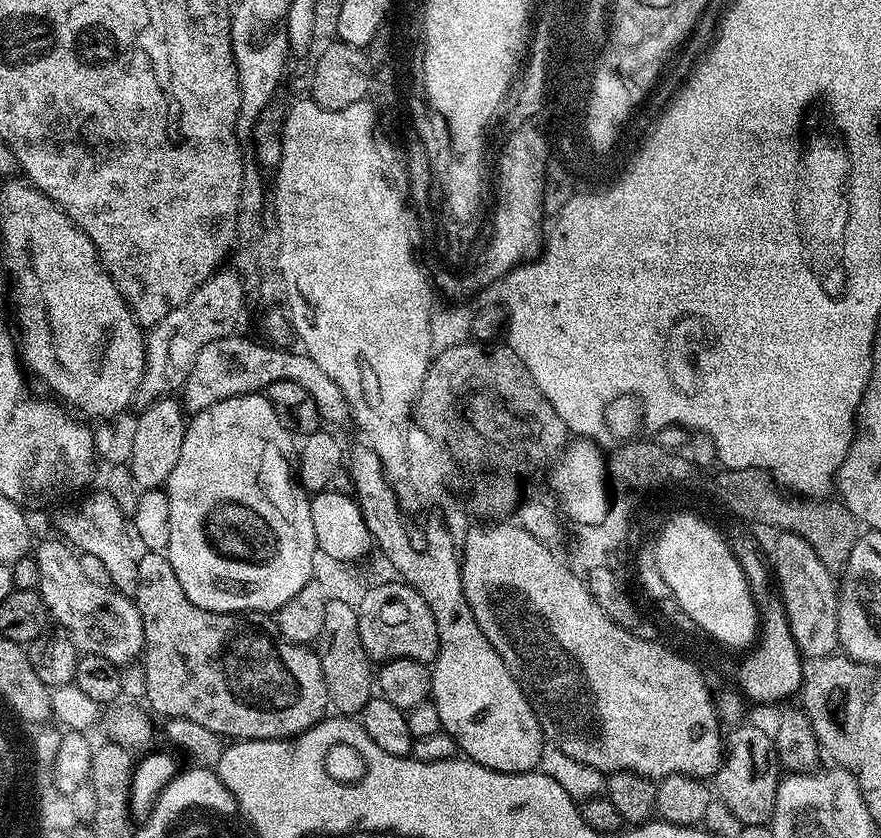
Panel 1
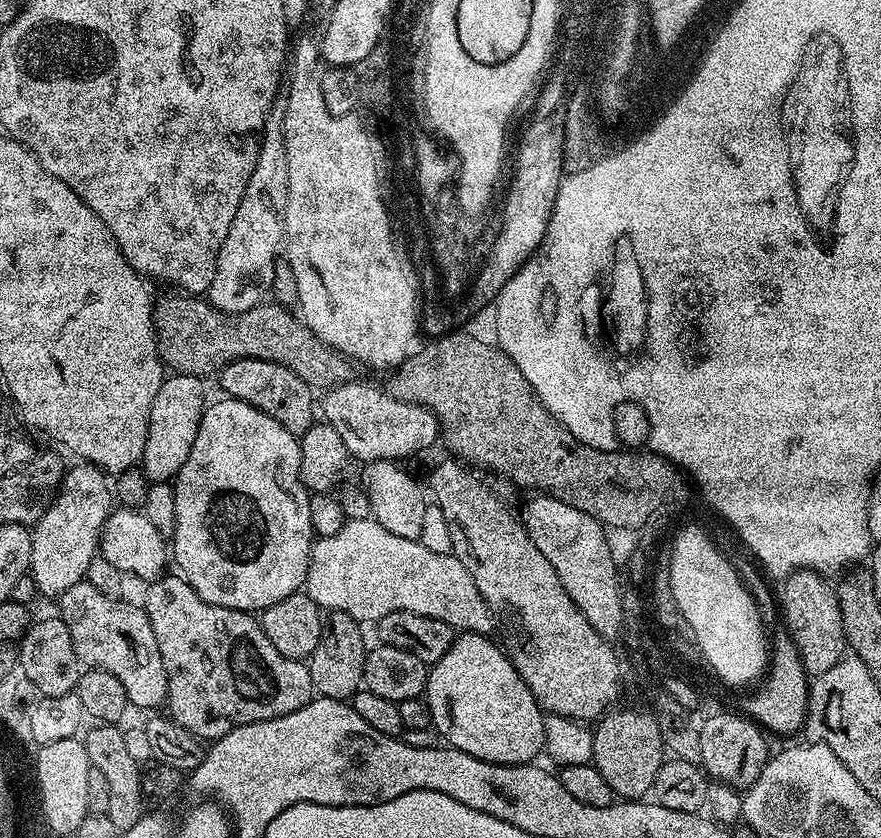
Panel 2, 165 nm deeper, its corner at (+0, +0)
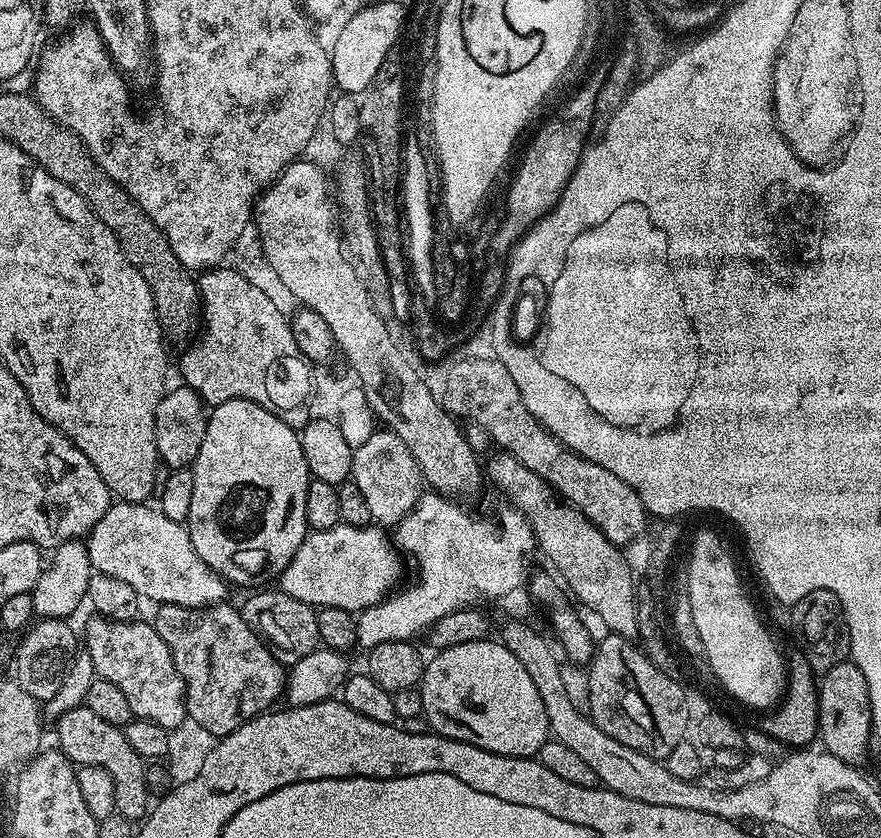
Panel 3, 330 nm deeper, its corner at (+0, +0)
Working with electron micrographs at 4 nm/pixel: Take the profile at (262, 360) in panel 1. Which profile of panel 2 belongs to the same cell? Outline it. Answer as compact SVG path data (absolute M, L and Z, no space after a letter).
M347 380L340 385L337 385L335 388L327 389L325 391L324 400L321 399L320 410L323 416L323 419L330 425L334 426L334 430L338 431L338 434L341 435L342 442L345 443L349 457L352 457L355 461L356 459L362 461L362 464L374 463L379 460L391 460L391 461L401 461L402 458L406 458L412 454L416 454L426 448L432 447L436 440L439 441L440 438L440 427L437 422L436 415L429 410L429 408L422 407L420 404L410 404L404 403L401 400L394 398L390 395L385 389L380 389L376 386L366 384L364 382L354 382L355 380Z

